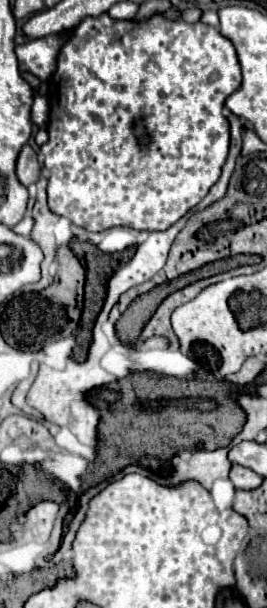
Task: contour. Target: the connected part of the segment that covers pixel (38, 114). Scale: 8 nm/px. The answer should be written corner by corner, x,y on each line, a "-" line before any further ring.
34,97
34,105
32,105
32,121
40,127
46,129
48,125
48,101
44,97

